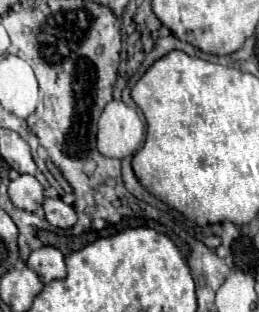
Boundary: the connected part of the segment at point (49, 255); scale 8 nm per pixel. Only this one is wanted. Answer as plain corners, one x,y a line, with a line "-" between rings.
42,246
40,250
34,250
26,264
40,276
40,280
44,284
66,276
64,254
54,246

